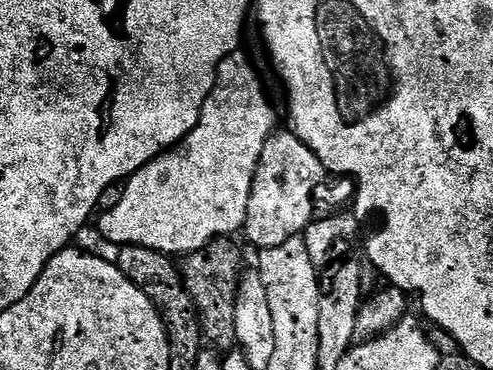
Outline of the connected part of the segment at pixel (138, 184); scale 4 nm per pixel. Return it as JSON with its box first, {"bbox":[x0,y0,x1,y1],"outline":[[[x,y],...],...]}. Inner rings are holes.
{"bbox":[96,51,275,255],"outline":[[[239,51],[228,55],[218,64],[218,82],[202,108],[196,127],[173,149],[167,149],[140,167],[125,182],[120,203],[112,211],[97,218],[96,227],[118,246],[139,245],[167,255],[185,255],[203,249],[208,242],[219,237],[230,237],[246,224],[248,199],[254,172],[260,163],[264,143],[275,132],[274,109],[270,97],[262,86],[258,69]]]}

